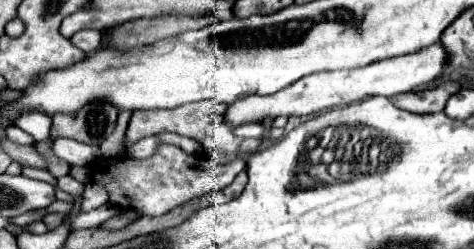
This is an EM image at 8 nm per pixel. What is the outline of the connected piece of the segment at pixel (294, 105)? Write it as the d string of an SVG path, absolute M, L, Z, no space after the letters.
M441 42L427 46L425 50L385 58L381 62L371 62L369 66L357 68L357 70L337 70L337 72L317 72L309 74L301 80L297 80L293 86L287 86L285 90L271 94L271 96L253 96L253 98L241 98L241 102L233 102L227 110L227 120L235 126L251 124L251 122L263 122L265 118L277 118L277 116L305 116L315 114L327 108L345 106L351 102L359 102L371 96L397 96L403 92L413 90L419 84L427 84L435 80L449 64L449 54L441 46Z

